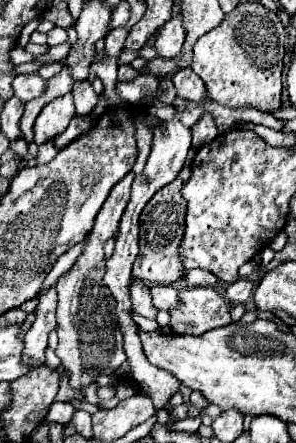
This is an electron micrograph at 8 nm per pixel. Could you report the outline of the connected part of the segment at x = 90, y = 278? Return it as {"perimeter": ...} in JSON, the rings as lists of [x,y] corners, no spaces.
{"perimeter":[[[127,173],[109,193],[109,199],[103,203],[95,227],[87,237],[85,249],[75,261],[75,265],[57,281],[57,335],[59,335],[59,347],[55,353],[59,355],[63,369],[71,373],[71,387],[75,391],[81,391],[81,387],[93,383],[93,379],[101,373],[115,371],[127,357],[123,351],[123,333],[119,329],[119,319],[115,313],[115,299],[111,291],[103,285],[105,275],[105,257],[103,257],[103,245],[107,239],[115,237],[119,219],[127,207],[129,191],[133,183],[133,173]]]}

